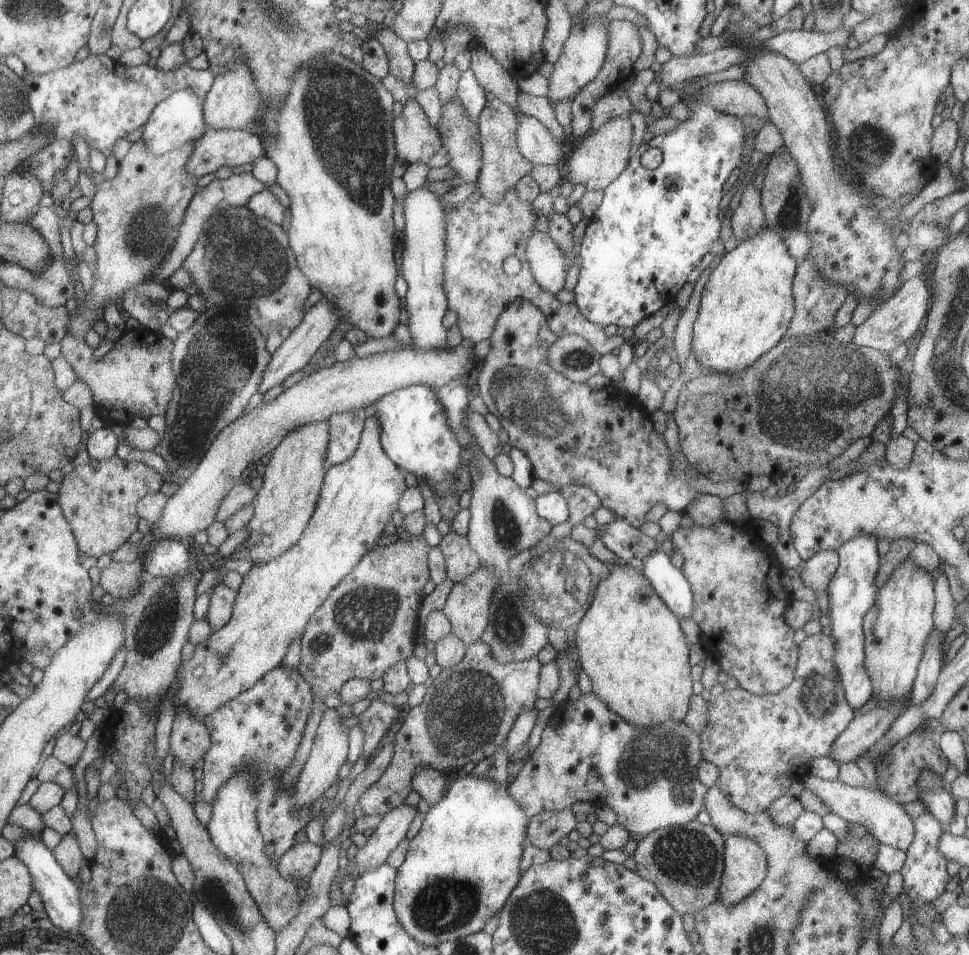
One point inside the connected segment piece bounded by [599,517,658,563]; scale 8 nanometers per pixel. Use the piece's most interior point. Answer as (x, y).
(627, 542)

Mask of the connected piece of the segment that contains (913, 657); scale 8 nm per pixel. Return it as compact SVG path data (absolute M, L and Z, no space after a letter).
M909 558L880 588L877 602L865 616L865 664L873 683L877 706L887 701L908 699L917 670L932 632L934 582L928 570L918 568Z

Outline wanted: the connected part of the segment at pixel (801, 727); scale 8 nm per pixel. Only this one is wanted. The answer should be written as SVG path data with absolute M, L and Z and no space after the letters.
M821 632L807 635L799 647L801 660L797 664L795 679L784 690L776 694L755 695L738 686L733 690L725 690L718 697L712 696L708 702L709 719L700 734L701 755L719 768L715 785L734 805L751 815L766 812L774 800L786 795L790 784L802 783L809 774L810 763L816 758L829 757L834 742L856 715L853 706L845 699L845 689L837 675L834 662L837 642L834 637Z

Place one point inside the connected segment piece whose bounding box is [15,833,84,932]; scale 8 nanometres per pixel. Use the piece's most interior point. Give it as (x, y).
(61, 897)

